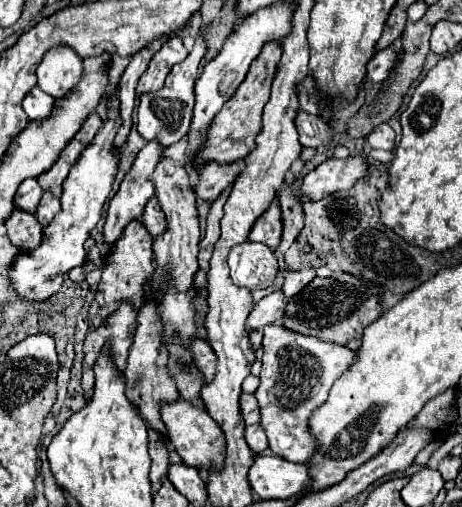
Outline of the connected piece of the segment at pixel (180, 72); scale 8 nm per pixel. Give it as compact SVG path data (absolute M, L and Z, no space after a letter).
M202 36L196 38L196 44L184 62L178 62L174 70L166 76L166 84L162 90L140 96L138 104L138 134L144 140L158 140L160 146L170 146L184 138L190 130L192 108L194 108L194 82L198 78L198 66L202 56L206 54L206 40Z

